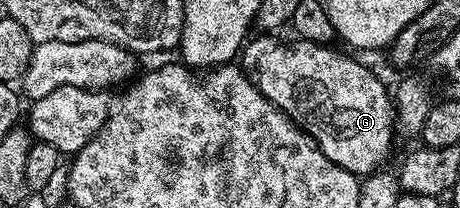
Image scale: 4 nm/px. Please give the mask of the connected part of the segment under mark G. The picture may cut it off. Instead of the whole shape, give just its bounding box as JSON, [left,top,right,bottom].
[240,33,396,177]

